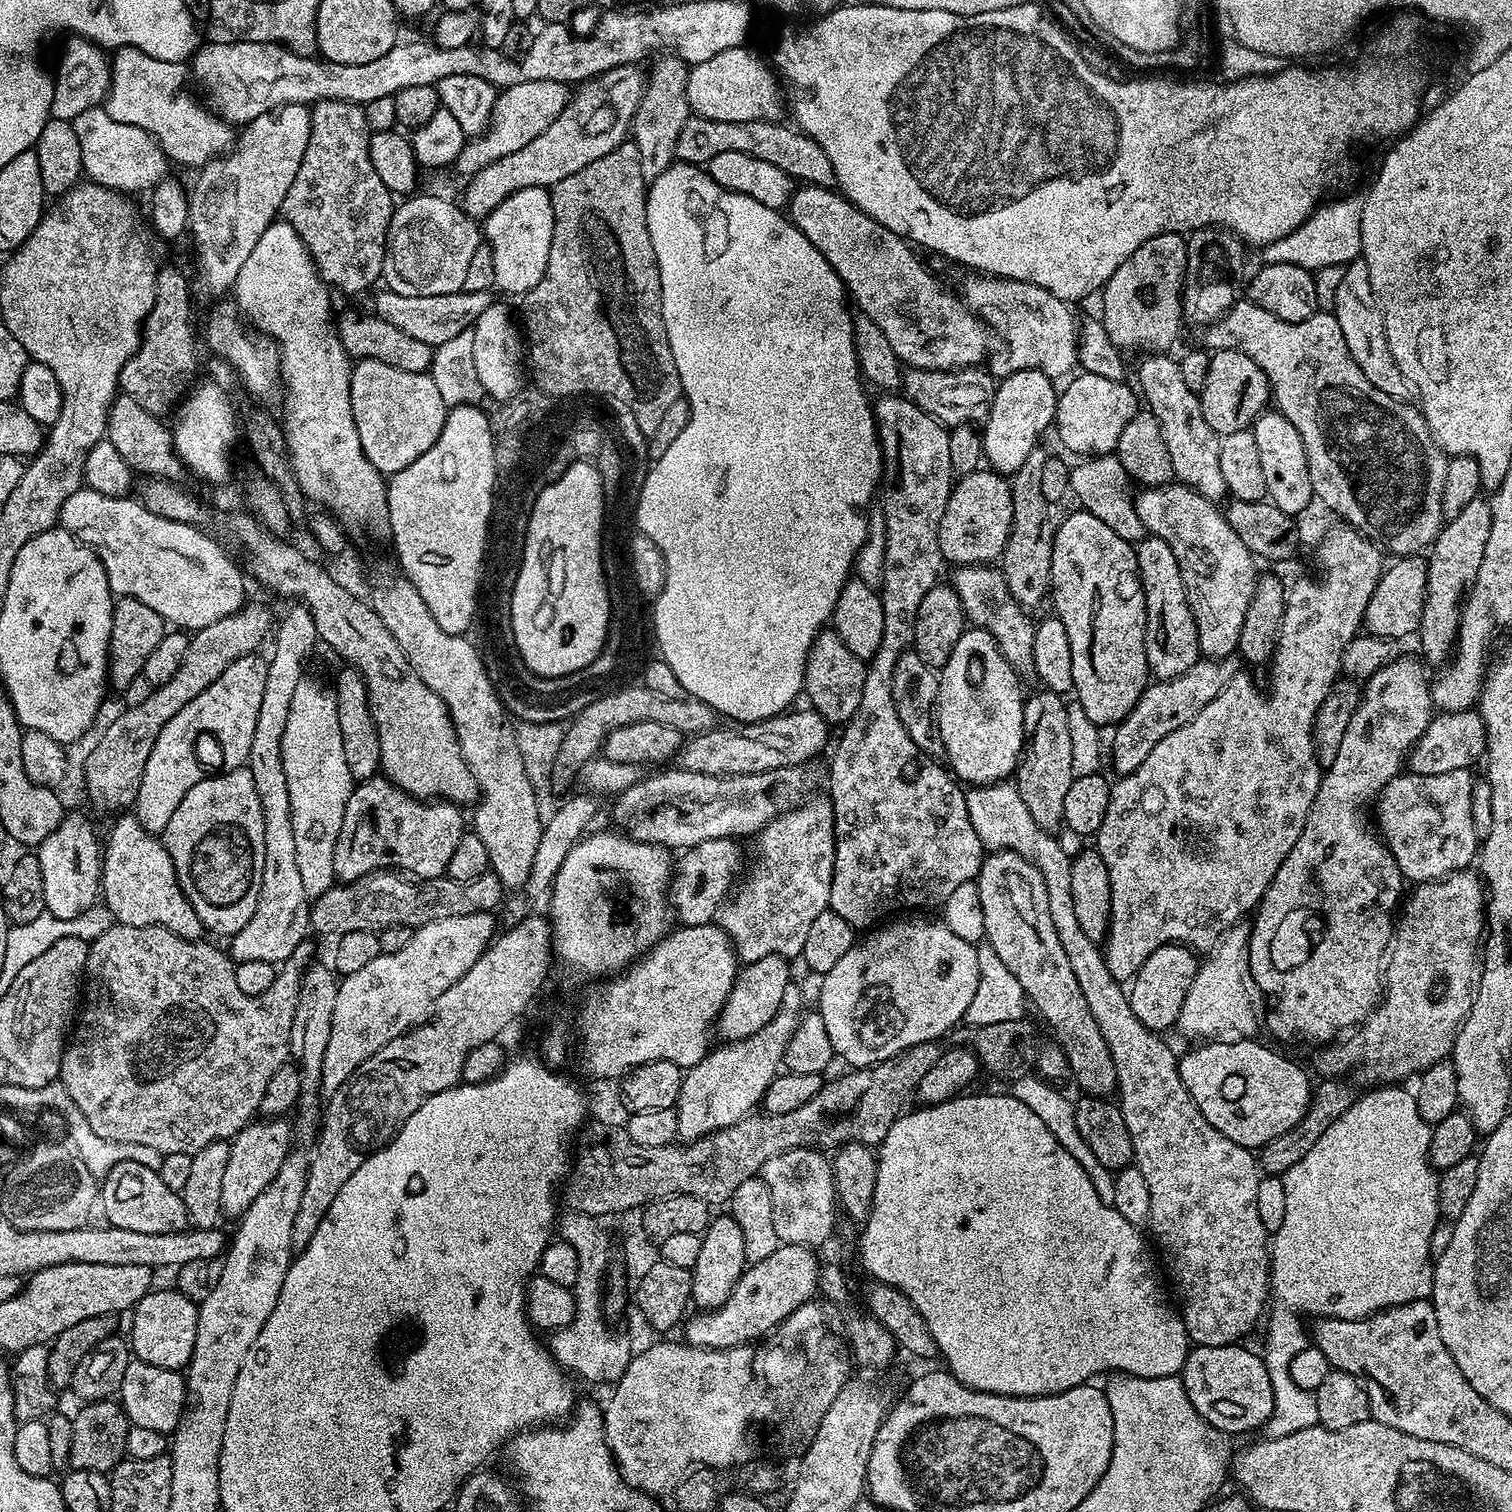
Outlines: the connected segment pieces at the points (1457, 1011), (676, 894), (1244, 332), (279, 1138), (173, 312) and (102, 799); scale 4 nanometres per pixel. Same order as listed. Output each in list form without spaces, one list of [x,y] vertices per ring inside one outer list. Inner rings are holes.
[[[1451,872],[1443,880],[1417,883],[1407,893],[1394,928],[1388,968],[1386,964],[1392,997],[1388,1004],[1387,1000],[1377,1004],[1376,1011],[1352,1034],[1357,1036],[1349,1035],[1344,1038],[1349,1040],[1317,1051],[1316,1068],[1321,1077],[1344,1078],[1360,1068],[1362,1079],[1392,1086],[1451,1057],[1482,971],[1478,957],[1486,932],[1486,884],[1473,872]]]
[[[718,838],[689,848],[681,855],[684,856],[681,860],[679,857],[678,871],[670,888],[670,904],[681,925],[698,926],[717,919],[722,905],[733,891],[734,881],[741,875],[740,863],[744,860],[744,852],[736,844],[739,843],[735,839]]]
[[[1240,298],[1229,308],[1221,320],[1207,325],[1203,332],[1204,340],[1209,344],[1209,346],[1207,345],[1209,349],[1236,348],[1240,352],[1246,353],[1250,358],[1254,358],[1254,362],[1258,362],[1261,370],[1268,375],[1268,383],[1272,386],[1275,407],[1287,420],[1294,422],[1294,430],[1298,430],[1298,434],[1302,434],[1302,444],[1306,446],[1308,469],[1312,482],[1312,495],[1319,503],[1321,500],[1330,511],[1337,512],[1344,519],[1341,521],[1345,525],[1355,528],[1357,532],[1367,536],[1369,540],[1375,540],[1381,549],[1388,551],[1389,548],[1394,554],[1393,557],[1415,556],[1431,549],[1436,535],[1440,533],[1441,528],[1446,523],[1446,517],[1442,510],[1442,494],[1446,486],[1446,470],[1450,457],[1447,452],[1440,449],[1440,444],[1432,436],[1430,426],[1424,421],[1424,414],[1419,407],[1412,405],[1411,408],[1411,403],[1390,398],[1390,394],[1382,394],[1382,390],[1378,390],[1368,381],[1366,374],[1362,374],[1358,362],[1354,362],[1354,354],[1350,354],[1350,346],[1346,346],[1346,337],[1342,334],[1342,326],[1338,326],[1336,317],[1331,311],[1317,310],[1312,317],[1308,317],[1304,321],[1284,321],[1282,318],[1276,317],[1270,310],[1256,304],[1255,301],[1249,298]],[[1275,344],[1281,344],[1284,347],[1280,352],[1280,368],[1276,365],[1276,352],[1272,349]]]
[[[256,1118],[244,1125],[242,1131],[230,1140],[227,1167],[223,1174],[222,1202],[223,1215],[239,1218],[256,1198],[282,1170],[289,1152],[293,1151],[292,1128],[284,1118]]]
[[[161,267],[155,304],[140,348],[126,362],[120,375],[123,395],[133,396],[150,414],[163,417],[177,407],[191,387],[196,372],[196,344],[190,324],[190,292],[187,278],[176,268]]]
[[[248,602],[234,614],[218,618],[218,622],[210,622],[205,628],[195,629],[188,641],[186,658],[182,658],[182,666],[178,666],[178,674],[174,674],[170,682],[153,687],[149,698],[139,705],[125,707],[122,714],[109,722],[100,741],[89,750],[84,760],[84,780],[88,783],[89,798],[98,807],[109,808],[112,814],[131,809],[136,802],[138,786],[142,786],[142,774],[146,774],[150,750],[154,750],[162,726],[166,726],[182,706],[194,702],[194,698],[198,698],[198,694],[202,694],[202,690],[206,690],[206,686],[210,686],[230,662],[255,653],[259,649],[256,647],[267,636],[269,639],[273,628],[271,610],[264,604]]]

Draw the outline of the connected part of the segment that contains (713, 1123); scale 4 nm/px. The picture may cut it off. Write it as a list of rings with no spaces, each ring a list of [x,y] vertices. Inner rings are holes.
[[[781,1010],[762,1030],[744,1040],[725,1043],[724,1048],[713,1047],[703,1060],[684,1072],[680,1098],[676,1101],[677,1137],[691,1142],[709,1136],[720,1128],[732,1126],[764,1099],[770,1082],[781,1071],[784,1051],[796,1029],[797,1013]]]

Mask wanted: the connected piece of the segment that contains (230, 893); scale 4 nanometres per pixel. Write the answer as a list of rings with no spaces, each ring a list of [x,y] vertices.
[[[246,766],[235,768],[233,772],[222,772],[198,782],[198,786],[182,798],[170,822],[166,822],[162,839],[164,849],[174,862],[180,889],[194,906],[205,929],[225,938],[235,936],[246,922],[250,922],[250,918],[254,918],[254,910],[262,894],[262,866],[266,863],[266,826],[262,802],[258,802],[258,790],[254,790],[252,771]]]

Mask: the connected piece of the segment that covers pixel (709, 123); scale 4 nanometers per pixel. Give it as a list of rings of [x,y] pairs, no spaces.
[[[692,114],[689,115],[686,126],[682,126],[678,156],[683,163],[704,166],[710,158],[714,158],[714,154],[723,154],[725,150],[750,154],[754,158],[762,158],[762,162],[771,162],[778,166],[778,170],[786,170],[793,181],[817,184],[819,188],[832,188],[836,184],[836,175],[830,158],[826,158],[826,150],[822,150],[816,139],[807,136],[799,127],[791,127],[787,128],[784,122],[775,120],[718,122]]]

